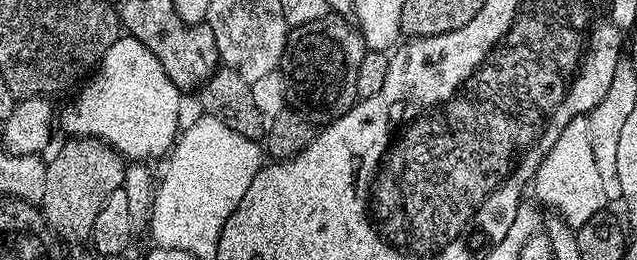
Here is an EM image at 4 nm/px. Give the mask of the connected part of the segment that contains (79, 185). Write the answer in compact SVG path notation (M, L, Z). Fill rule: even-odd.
M73 137L57 151L57 156L46 162L46 193L39 204L47 225L66 244L88 240L93 233L95 217L111 193L125 185L126 160L110 143L101 139ZM69 242L69 243L68 243Z

